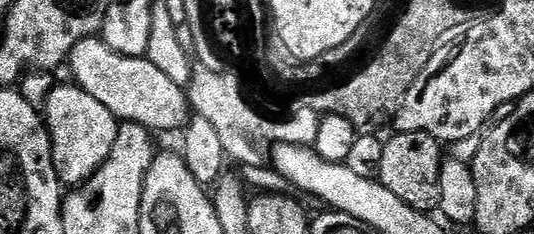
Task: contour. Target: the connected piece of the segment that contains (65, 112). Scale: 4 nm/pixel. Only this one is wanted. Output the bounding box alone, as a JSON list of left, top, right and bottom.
[44,83,120,187]

